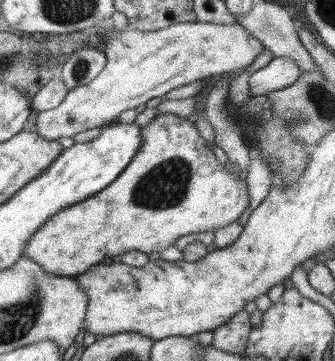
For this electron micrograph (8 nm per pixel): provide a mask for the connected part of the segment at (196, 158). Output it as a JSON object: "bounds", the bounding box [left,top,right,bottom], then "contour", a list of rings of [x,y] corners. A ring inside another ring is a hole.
{"bounds":[23,113,249,277],"contour":[[[170,113],[156,115],[142,130],[142,144],[132,162],[104,189],[94,196],[71,204],[46,219],[46,222],[25,244],[23,256],[34,259],[54,276],[76,277],[106,257],[120,256],[129,250],[149,255],[162,252],[181,236],[216,231],[237,221],[249,210],[247,182],[241,181],[228,165],[222,165],[208,149],[196,130],[193,117]]]}

